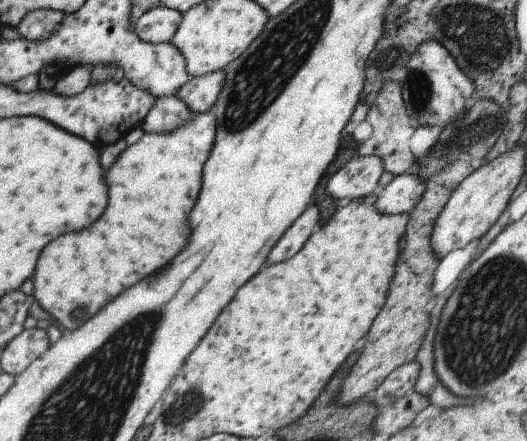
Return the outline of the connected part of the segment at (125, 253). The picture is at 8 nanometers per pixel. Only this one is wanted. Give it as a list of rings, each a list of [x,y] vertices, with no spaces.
[[[213,110],[195,113],[192,118],[173,131],[145,133],[141,139],[127,146],[115,164],[105,172],[105,184],[109,190],[109,204],[99,218],[87,230],[65,234],[45,246],[37,262],[33,284],[35,300],[51,312],[65,328],[75,330],[83,326],[99,308],[111,298],[139,282],[143,276],[163,268],[173,256],[187,244],[187,214],[195,206],[201,190],[203,166],[213,149],[217,118]]]

